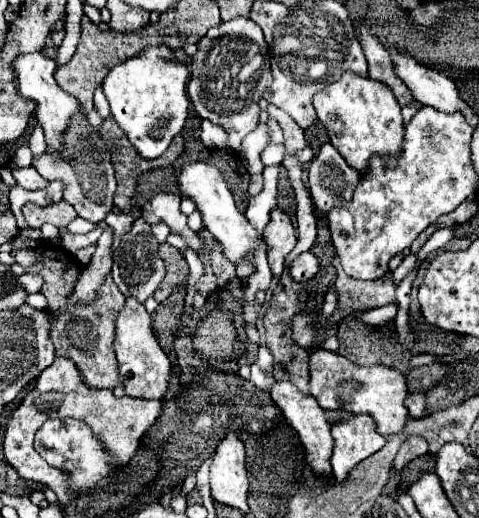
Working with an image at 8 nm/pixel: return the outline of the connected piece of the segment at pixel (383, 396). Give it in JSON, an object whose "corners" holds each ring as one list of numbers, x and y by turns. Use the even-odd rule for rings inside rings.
{"corners":[[318,349,310,355,310,391,318,399,318,405,322,409,344,409,348,413,368,413,376,417,376,429,380,435,400,433,404,431,410,413,404,405,404,399,408,397,408,383,404,373,400,373,394,367,384,365,372,365,372,367,360,367,348,361,346,357]]}

